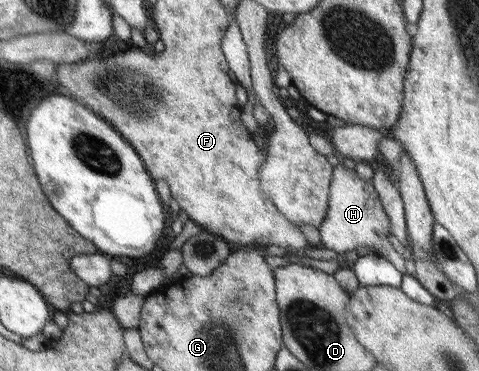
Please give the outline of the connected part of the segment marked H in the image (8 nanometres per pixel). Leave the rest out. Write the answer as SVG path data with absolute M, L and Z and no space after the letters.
M339 164L332 176L330 191L327 218L318 228L321 247L344 254L359 246L373 246L381 257L392 261L401 273L405 273L405 259L395 251L389 241L389 234L392 233L392 221L384 210L383 201L380 199L374 184L362 180L354 169Z

